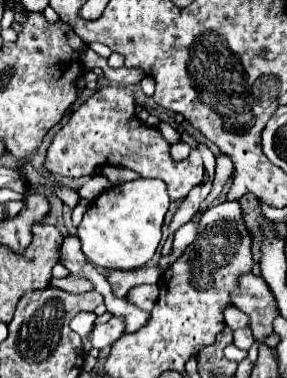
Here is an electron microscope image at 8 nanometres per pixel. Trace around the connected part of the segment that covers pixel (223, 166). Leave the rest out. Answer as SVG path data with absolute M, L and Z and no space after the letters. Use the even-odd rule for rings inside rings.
M218 152L218 154L216 154L216 172L214 172L214 180L212 180L212 192L210 192L208 200L200 204L200 212L204 212L204 210L208 208L208 204L210 204L214 198L220 196L224 184L226 184L226 182L230 180L230 176L232 176L232 172L234 172L234 162L232 162L232 158L226 156L226 154L222 154L222 152Z

